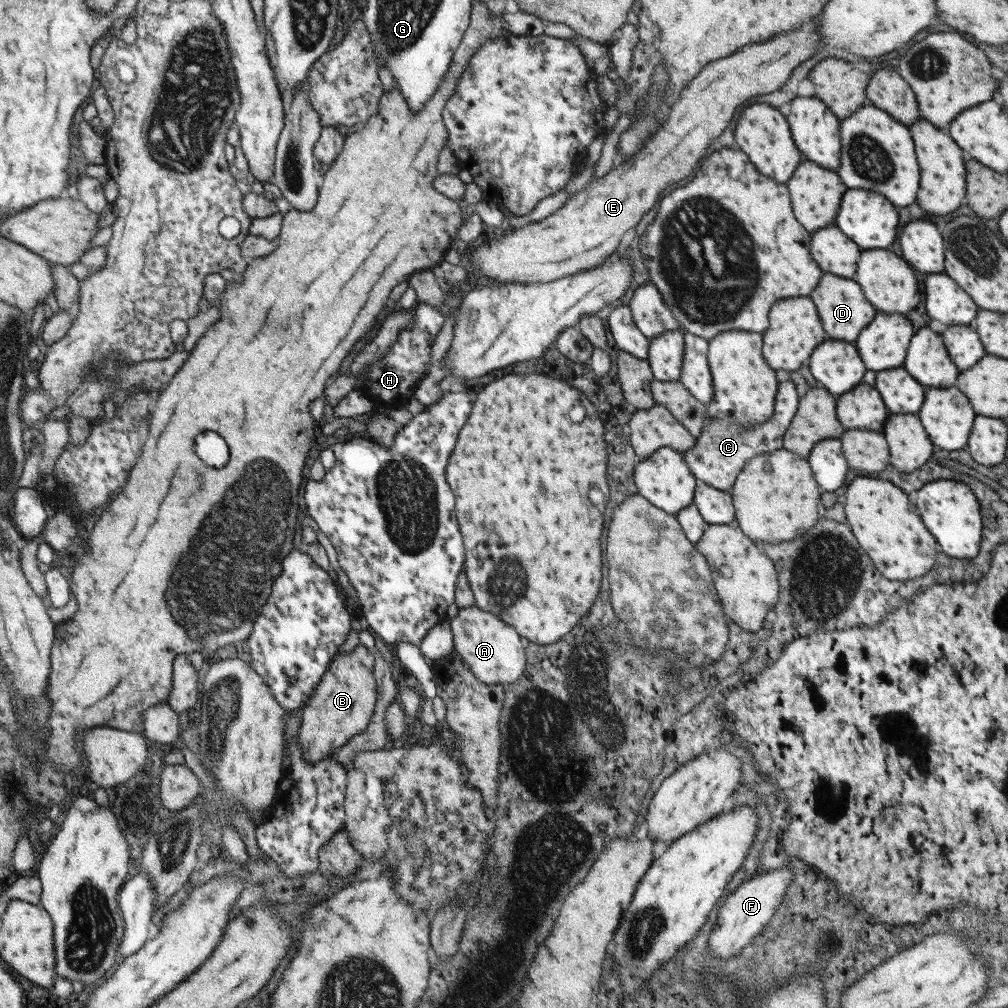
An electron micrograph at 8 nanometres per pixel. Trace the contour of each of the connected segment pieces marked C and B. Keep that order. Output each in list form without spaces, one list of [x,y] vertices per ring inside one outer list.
[[[792,379],[784,380],[778,385],[774,414],[768,421],[758,422],[756,427],[749,427],[748,429],[740,427],[740,424],[728,424],[728,422],[717,419],[709,419],[704,422],[702,435],[697,439],[696,445],[684,453],[686,463],[692,469],[694,478],[700,479],[718,490],[725,490],[725,492],[732,494],[731,490],[736,482],[736,477],[750,459],[762,453],[783,449],[784,433],[795,418],[800,397],[794,381]]]
[[[358,645],[350,652],[336,654],[322,675],[316,691],[308,697],[302,707],[298,742],[302,748],[302,758],[308,764],[316,764],[328,756],[333,756],[338,746],[344,746],[352,737],[363,732],[371,722],[376,708],[378,691],[374,678],[374,652]]]

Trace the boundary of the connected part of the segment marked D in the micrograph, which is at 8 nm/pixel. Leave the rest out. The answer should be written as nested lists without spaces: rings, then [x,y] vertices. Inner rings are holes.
[[[824,274],[822,280],[818,282],[816,290],[810,294],[810,298],[814,300],[824,332],[830,338],[836,340],[846,340],[846,342],[854,342],[860,334],[860,330],[872,322],[876,308],[864,298],[860,286],[854,280],[846,280],[846,278],[838,278],[834,274]]]

